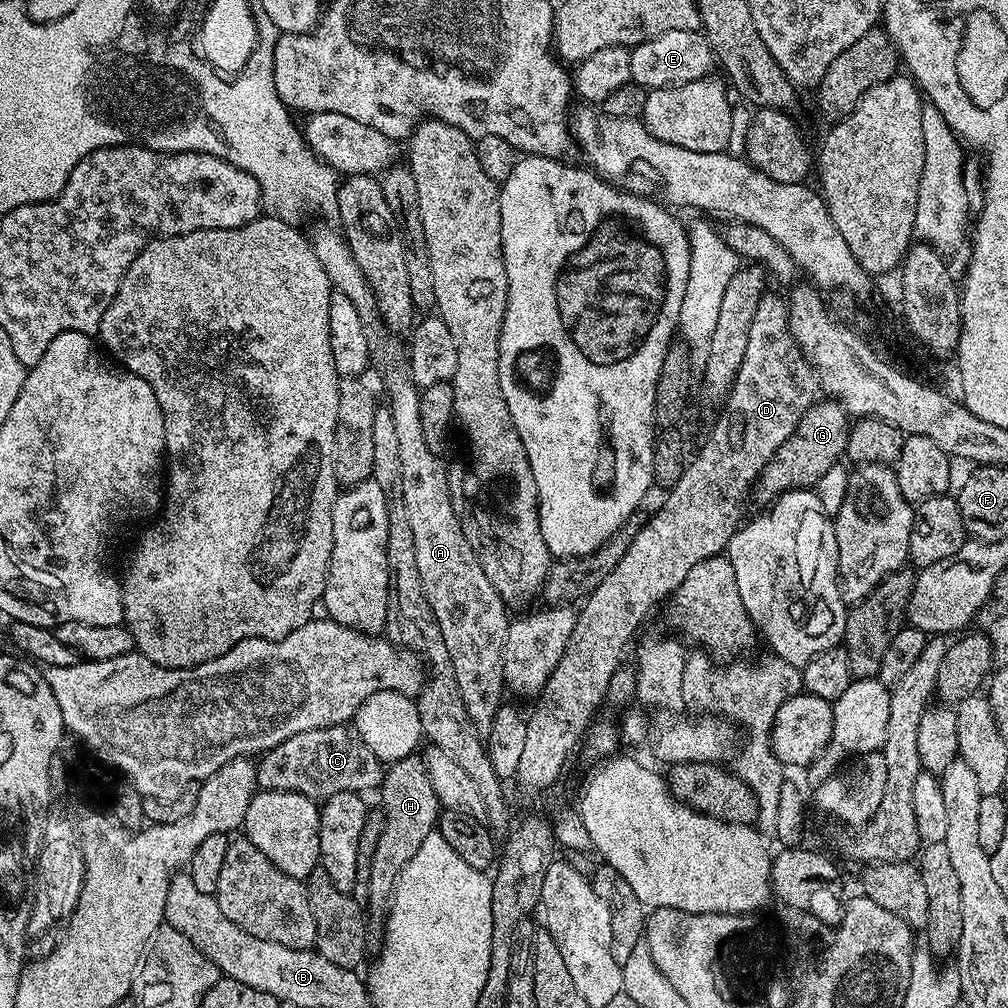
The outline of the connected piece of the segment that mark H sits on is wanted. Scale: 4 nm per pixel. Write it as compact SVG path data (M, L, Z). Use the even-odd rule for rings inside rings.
M416 754L391 761L387 765L384 779L380 781L378 795L383 828L371 862L370 894L366 910L371 921L373 919L381 923L387 915L401 871L418 852L422 842L435 831L442 809L438 802L438 794L434 794L434 786L430 786L430 774L426 774L423 759Z

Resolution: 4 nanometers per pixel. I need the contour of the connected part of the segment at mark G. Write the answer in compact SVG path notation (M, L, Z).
M831 398L817 399L798 422L796 433L778 446L774 458L770 458L762 474L756 478L754 496L772 502L784 492L815 489L822 474L826 474L830 466L841 463L847 453L849 427L849 414L839 402Z

